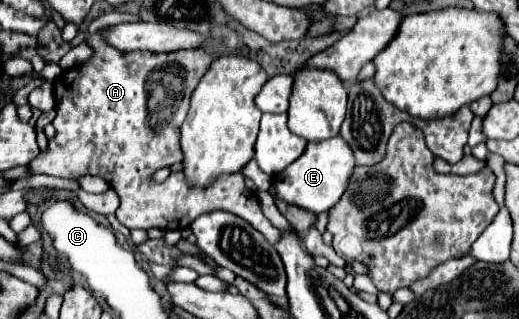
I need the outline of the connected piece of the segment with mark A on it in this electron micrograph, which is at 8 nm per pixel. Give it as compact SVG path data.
M92 34L88 40L92 48L92 56L78 66L64 70L54 80L54 98L56 98L56 118L52 120L56 128L56 136L48 142L48 150L40 152L38 158L30 162L34 174L52 174L62 178L80 178L84 174L102 176L120 196L122 209L116 211L116 217L126 228L158 228L158 230L184 230L196 220L200 214L208 214L210 210L226 210L242 220L250 222L270 244L276 244L282 238L282 232L272 226L272 222L264 216L258 196L244 186L242 174L224 174L216 186L208 186L208 190L188 190L184 186L182 174L172 174L162 184L152 184L148 178L154 170L170 166L170 162L180 162L180 144L178 132L186 118L190 94L196 84L204 76L204 72L212 64L212 56L202 50L178 50L170 54L158 52L120 52L106 44L100 34Z

